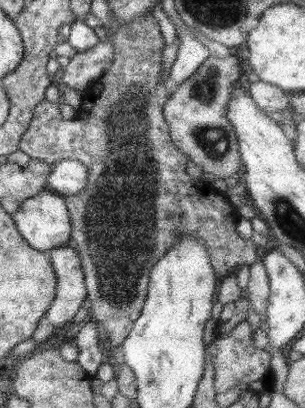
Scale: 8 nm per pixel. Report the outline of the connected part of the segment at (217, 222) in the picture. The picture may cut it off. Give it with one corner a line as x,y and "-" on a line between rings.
141,16
139,20
120,24
113,32
114,56
110,68
101,80
94,81
83,92
82,105
73,120
64,119
56,112
56,105
42,99
33,113
27,131
19,142
19,150
31,159
53,164
62,159
75,158
88,169
87,185
77,195
65,195
69,210
75,251
84,273
84,284
91,301
89,318
103,324
111,348
120,348
127,339
133,322
139,317
148,292
151,268
181,236
196,236
207,250
217,279
229,276
241,264
253,265
259,261
257,245
251,238
244,240
235,227
239,219
237,207
232,205
219,188
207,187
200,179
189,176
185,169
188,155
181,153
170,138
163,116
163,107
173,93
168,80
160,81
161,55
165,43
159,20

